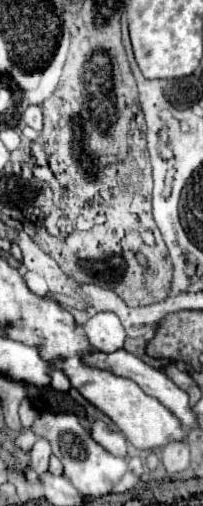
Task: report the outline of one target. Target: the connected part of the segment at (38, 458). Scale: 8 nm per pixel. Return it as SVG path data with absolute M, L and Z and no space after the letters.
M38 438L38 440L36 440L36 444L34 444L34 446L32 446L32 450L30 450L32 466L34 466L34 470L36 470L38 474L42 474L42 472L46 472L46 470L48 470L50 454L52 454L52 450L50 450L48 440L46 440L46 438Z

